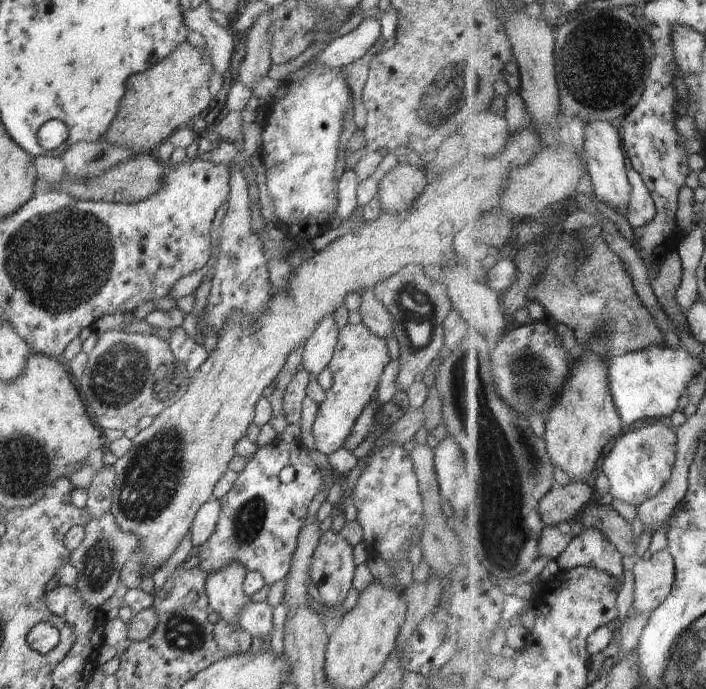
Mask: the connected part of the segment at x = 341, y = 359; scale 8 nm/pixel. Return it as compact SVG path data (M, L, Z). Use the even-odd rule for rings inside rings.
M362 322L347 323L339 330L335 350L328 366L333 374L332 388L325 391L324 402L318 405L311 432L316 442L316 450L322 454L328 456L344 446L354 422L371 401L370 396L377 389L380 376L390 362L386 341L370 332Z

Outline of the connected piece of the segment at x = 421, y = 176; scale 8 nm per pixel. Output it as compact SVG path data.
M398 163L379 182L377 192L381 212L402 212L406 210L429 183L424 167Z

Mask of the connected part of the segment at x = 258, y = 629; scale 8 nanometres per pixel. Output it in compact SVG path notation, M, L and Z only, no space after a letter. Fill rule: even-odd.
M248 602L248 606L244 606L238 614L238 624L252 638L260 638L260 640L269 643L274 629L272 611L273 606L266 602Z

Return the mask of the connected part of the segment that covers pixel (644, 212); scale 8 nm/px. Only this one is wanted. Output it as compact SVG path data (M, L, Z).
M634 166L629 170L632 186L635 188L632 193L632 210L630 210L629 222L634 230L636 230L648 226L656 218L658 211L654 197L642 174Z

